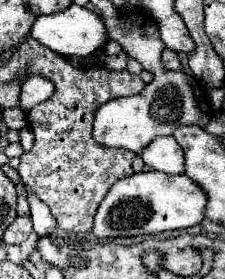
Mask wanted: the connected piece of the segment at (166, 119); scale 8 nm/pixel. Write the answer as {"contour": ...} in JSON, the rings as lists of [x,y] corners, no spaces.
{"contour":[[[153,65],[153,81],[133,97],[119,97],[103,103],[95,113],[93,139],[101,147],[121,147],[133,153],[141,153],[155,137],[173,135],[181,125],[193,125],[201,121],[205,111],[205,89],[199,81],[191,79],[185,73],[169,71],[159,65]]]}

